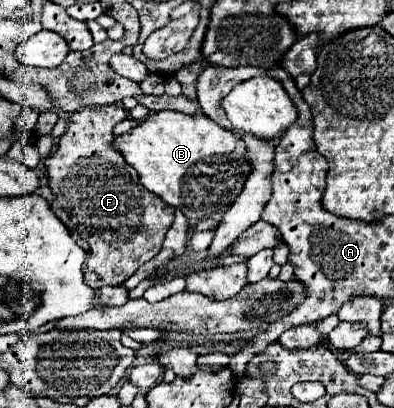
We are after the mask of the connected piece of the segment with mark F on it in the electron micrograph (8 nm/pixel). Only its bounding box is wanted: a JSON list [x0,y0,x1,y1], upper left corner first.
[45,105,173,289]

